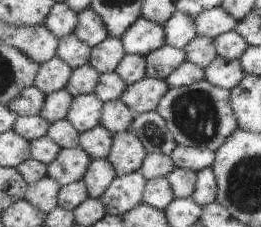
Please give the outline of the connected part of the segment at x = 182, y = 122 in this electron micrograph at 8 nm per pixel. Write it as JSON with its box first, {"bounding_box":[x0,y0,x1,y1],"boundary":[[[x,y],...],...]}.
{"bounding_box":[157,80,240,153],"boundary":[[[204,80],[186,87],[173,87],[167,96],[163,97],[162,105],[159,105],[157,111],[168,122],[178,144],[218,153],[240,129],[232,105],[232,96],[231,89],[218,87],[211,81]]]}

